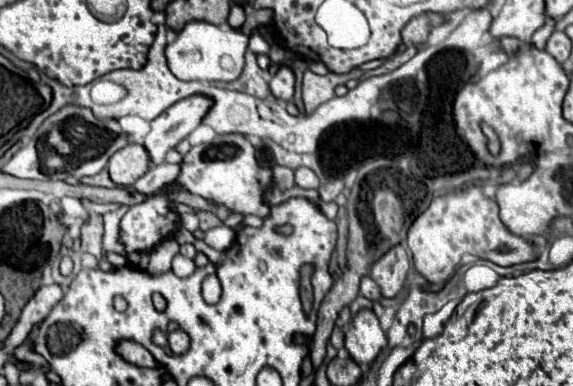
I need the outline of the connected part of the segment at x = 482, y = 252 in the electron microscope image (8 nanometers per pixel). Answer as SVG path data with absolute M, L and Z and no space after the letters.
M465 186L459 192L449 192L445 196L433 198L431 204L427 206L427 210L421 212L409 226L407 246L413 254L413 268L417 270L417 274L421 274L425 278L423 290L427 290L427 292L439 292L441 288L445 288L445 284L453 278L455 270L459 268L463 254L473 254L473 256L477 256L481 260L489 260L497 266L515 266L515 264L537 260L533 242L509 232L509 228L499 218L497 202L493 198L487 198L479 186Z

